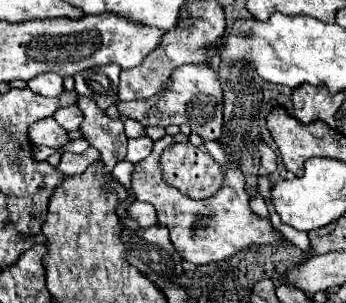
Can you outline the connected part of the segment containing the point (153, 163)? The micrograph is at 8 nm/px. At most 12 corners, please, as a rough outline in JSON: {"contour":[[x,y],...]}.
{"contour":[[154,141],[132,193],[154,205],[184,261],[208,265],[282,233],[252,211],[240,169],[202,201],[164,181]]}

